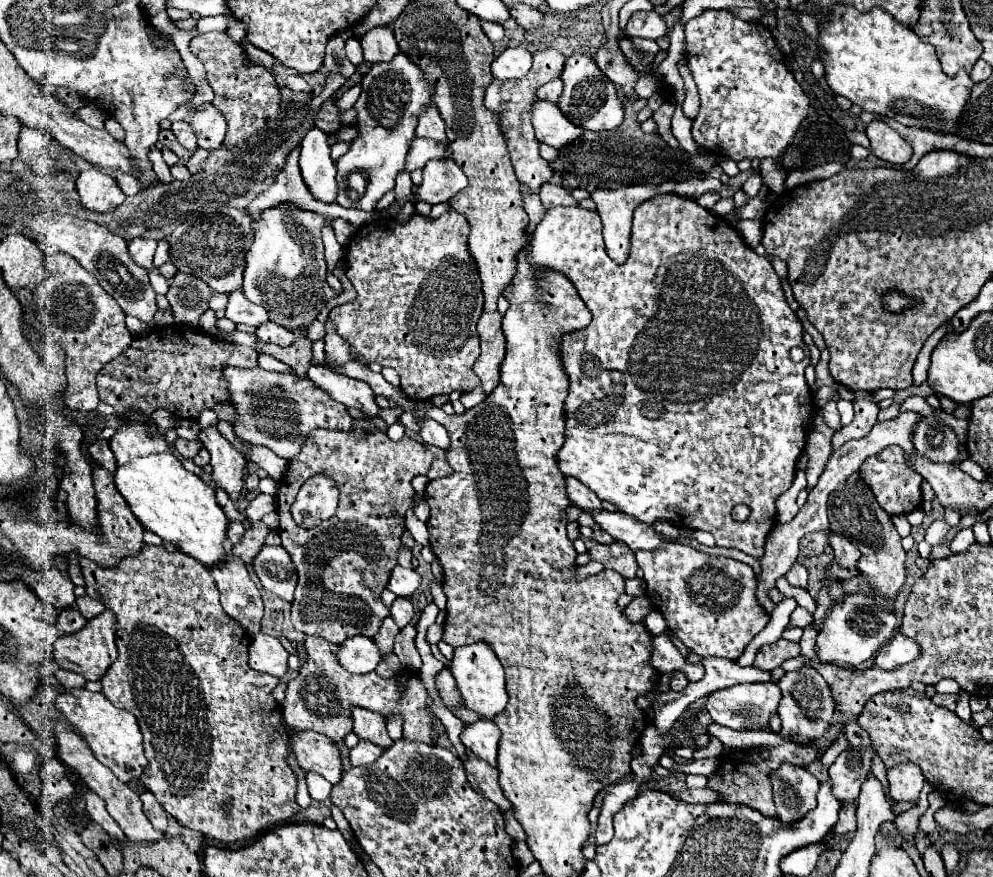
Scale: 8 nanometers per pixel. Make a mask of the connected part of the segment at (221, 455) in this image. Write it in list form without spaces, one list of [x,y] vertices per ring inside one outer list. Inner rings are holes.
[[[208,427],[200,431],[202,445],[210,453],[212,465],[212,485],[220,487],[228,493],[232,501],[236,501],[244,489],[246,475],[246,459],[238,453],[216,427]]]

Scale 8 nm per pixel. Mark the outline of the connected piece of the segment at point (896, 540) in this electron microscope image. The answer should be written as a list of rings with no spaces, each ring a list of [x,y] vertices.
[[[860,471],[848,477],[848,483],[842,483],[830,497],[828,497],[828,521],[836,533],[848,537],[862,553],[858,559],[858,569],[864,577],[870,579],[870,587],[876,597],[884,595],[888,599],[896,599],[900,587],[906,579],[906,551],[900,545],[900,535],[894,529],[890,515],[876,503],[872,489],[864,483]]]

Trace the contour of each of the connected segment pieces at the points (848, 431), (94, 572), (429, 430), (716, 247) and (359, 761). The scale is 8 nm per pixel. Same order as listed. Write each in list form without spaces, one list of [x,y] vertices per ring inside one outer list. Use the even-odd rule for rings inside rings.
[[[870,395],[852,401],[852,405],[854,405],[854,419],[852,419],[850,425],[836,431],[836,435],[832,439],[832,449],[840,449],[846,441],[862,439],[868,431],[872,431],[872,427],[878,421],[876,417],[878,417],[880,407],[878,407],[876,401],[872,401]]]
[[[144,545],[142,551],[134,557],[124,559],[118,567],[114,569],[102,569],[100,565],[96,565],[94,561],[88,559],[80,559],[80,567],[82,567],[82,575],[86,581],[86,595],[90,595],[92,599],[98,599],[104,603],[106,609],[110,609],[116,617],[116,647],[118,647],[118,659],[110,665],[110,669],[106,671],[106,675],[102,677],[102,693],[110,699],[112,705],[132,711],[132,715],[136,715],[140,731],[144,735],[144,753],[148,759],[148,765],[144,769],[144,773],[140,775],[140,781],[144,783],[144,787],[154,793],[154,797],[158,799],[158,803],[166,809],[168,815],[172,815],[182,827],[188,827],[192,831],[202,833],[204,837],[212,837],[224,845],[236,843],[240,839],[246,837],[254,837],[260,831],[266,831],[270,825],[274,823],[282,823],[286,819],[290,819],[300,807],[296,803],[296,783],[298,783],[298,775],[292,771],[292,767],[288,765],[286,757],[290,753],[294,753],[300,769],[304,773],[318,773],[322,777],[326,777],[332,785],[336,785],[342,779],[342,755],[336,743],[332,743],[332,739],[328,739],[326,735],[320,735],[316,731],[292,731],[292,727],[288,727],[284,723],[282,717],[282,707],[276,703],[276,699],[272,697],[272,689],[280,683],[278,677],[274,675],[266,675],[266,673],[258,673],[252,671],[248,665],[248,645],[250,645],[250,635],[234,621],[230,619],[220,601],[218,601],[218,587],[214,585],[214,579],[210,575],[210,571],[206,567],[202,567],[196,559],[190,559],[188,555],[182,555],[180,551],[168,553],[166,547],[154,547],[154,545]],[[226,805],[232,805],[230,811],[224,811]]]
[[[418,419],[420,425],[422,425],[422,431],[420,431],[420,437],[424,443],[428,445],[434,445],[434,447],[440,447],[440,449],[448,449],[450,447],[450,439],[448,439],[448,433],[444,427],[440,427],[440,423],[432,421],[432,419]]]
[[[668,193],[648,199],[634,211],[634,225],[632,225],[632,251],[628,263],[616,265],[604,249],[602,239],[602,221],[598,213],[586,211],[582,207],[554,207],[548,209],[540,225],[536,227],[528,259],[534,267],[540,269],[554,269],[564,273],[576,287],[578,295],[586,303],[592,313],[592,323],[582,329],[564,335],[562,339],[562,363],[570,377],[570,393],[566,397],[566,437],[564,445],[560,447],[556,461],[564,475],[572,475],[588,485],[602,501],[610,501],[616,505],[618,511],[636,517],[646,525],[654,525],[656,521],[664,519],[684,529],[702,529],[710,531],[716,537],[718,547],[734,547],[740,549],[754,559],[764,555],[764,543],[772,525],[776,523],[776,497],[782,495],[796,475],[796,461],[804,451],[806,433],[810,429],[814,401],[810,387],[804,379],[804,369],[810,365],[810,357],[806,351],[806,343],[802,339],[804,331],[796,317],[796,313],[788,307],[784,299],[784,291],[780,285],[780,277],[768,263],[768,259],[758,257],[754,249],[750,249],[738,231],[730,227],[724,219],[712,215],[708,209],[700,207],[696,201]],[[802,347],[804,359],[800,363],[792,361],[790,349]],[[736,505],[750,507],[750,517],[742,523],[732,519],[732,509]]]
[[[360,739],[360,743],[350,751],[350,761],[352,765],[368,765],[368,763],[374,763],[382,751],[384,749],[378,747],[376,743],[368,739]]]

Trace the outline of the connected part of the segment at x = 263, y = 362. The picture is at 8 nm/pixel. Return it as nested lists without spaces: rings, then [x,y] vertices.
[[[260,353],[260,367],[266,369],[266,371],[275,371],[275,372],[287,372],[292,371],[291,367],[274,359],[274,357],[268,357],[264,353]]]

